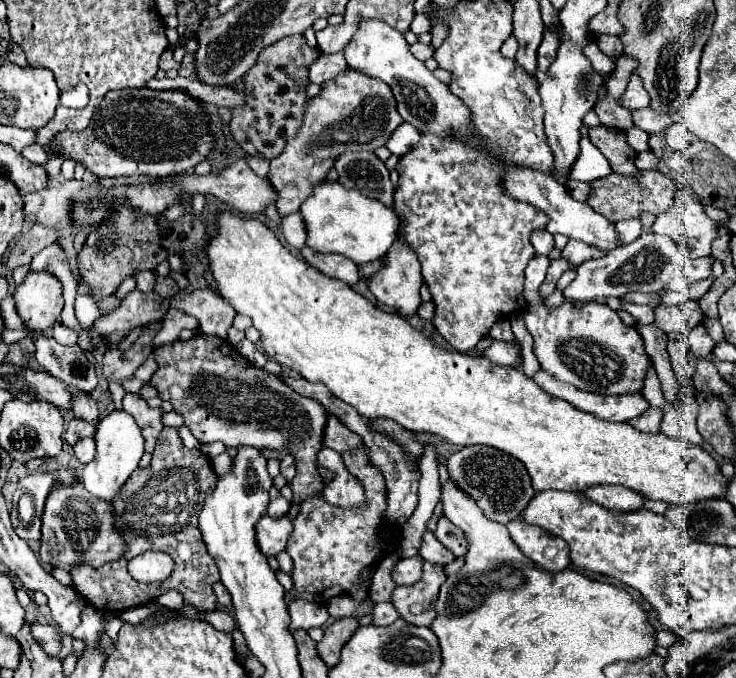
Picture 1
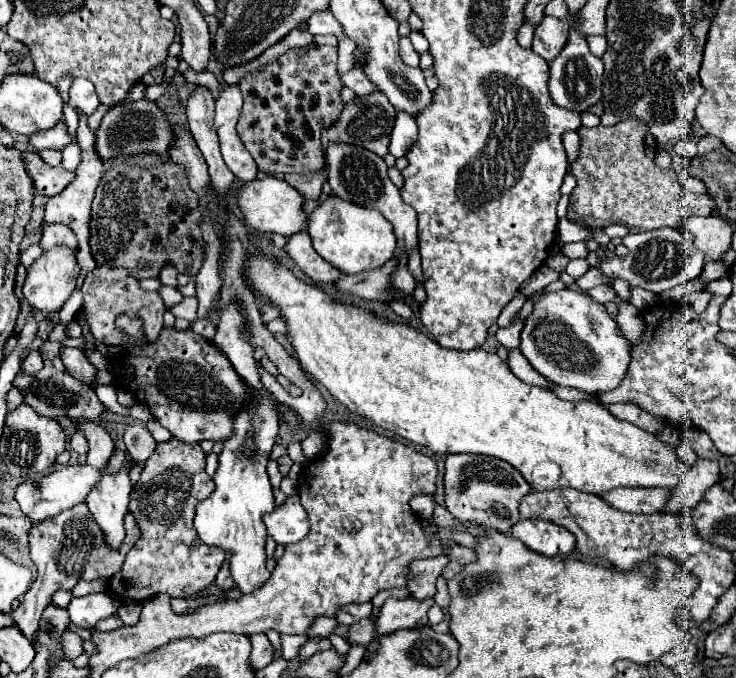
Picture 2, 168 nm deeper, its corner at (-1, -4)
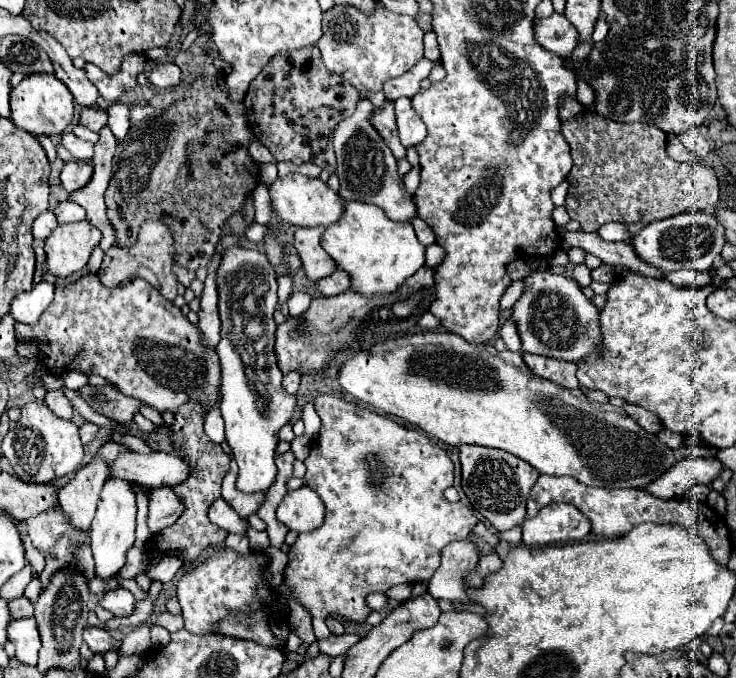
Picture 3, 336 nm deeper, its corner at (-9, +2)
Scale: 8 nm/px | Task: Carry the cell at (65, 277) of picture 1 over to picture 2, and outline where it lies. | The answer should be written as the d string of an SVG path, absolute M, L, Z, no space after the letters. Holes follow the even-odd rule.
M47 224L43 228L41 246L43 246L43 250L47 250L47 248L51 248L55 244L67 244L67 246L75 246L77 248L75 232L65 224Z

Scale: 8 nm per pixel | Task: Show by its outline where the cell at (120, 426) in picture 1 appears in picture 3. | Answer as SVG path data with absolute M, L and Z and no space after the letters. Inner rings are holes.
M109 478L99 496L97 514L91 524L91 550L95 558L97 578L109 580L125 564L125 554L135 542L135 516L137 516L137 506L135 506L135 492L131 488L131 482L121 478Z

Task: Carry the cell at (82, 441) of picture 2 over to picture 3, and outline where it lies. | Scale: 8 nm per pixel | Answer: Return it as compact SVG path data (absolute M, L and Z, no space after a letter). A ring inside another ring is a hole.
M85 422L85 424L79 428L79 432L81 432L81 442L83 442L83 444L89 444L93 438L97 438L99 426L97 426L97 424L91 424L91 422Z

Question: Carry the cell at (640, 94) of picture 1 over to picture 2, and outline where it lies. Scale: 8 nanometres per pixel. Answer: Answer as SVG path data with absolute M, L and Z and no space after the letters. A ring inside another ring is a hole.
M629 118L611 128L581 126L577 134L581 138L581 150L569 170L577 180L577 186L569 196L569 220L593 230L611 224L651 230L665 226L681 228L685 218L713 212L715 204L707 192L693 194L679 184L673 168L665 170L655 166L657 142L637 118Z

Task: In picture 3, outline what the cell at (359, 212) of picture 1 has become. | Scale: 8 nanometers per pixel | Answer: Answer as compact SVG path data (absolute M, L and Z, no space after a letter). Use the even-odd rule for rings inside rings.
M343 202L343 216L325 228L321 246L351 276L351 288L363 294L393 292L425 264L425 246L407 222L393 222L371 204Z

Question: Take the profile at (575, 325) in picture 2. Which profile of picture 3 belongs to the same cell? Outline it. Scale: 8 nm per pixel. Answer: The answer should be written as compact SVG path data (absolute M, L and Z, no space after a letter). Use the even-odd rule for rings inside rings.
M535 272L525 280L525 296L517 300L511 316L515 318L523 342L523 352L581 364L589 354L603 356L603 330L599 328L599 310L581 292L575 280L545 272Z

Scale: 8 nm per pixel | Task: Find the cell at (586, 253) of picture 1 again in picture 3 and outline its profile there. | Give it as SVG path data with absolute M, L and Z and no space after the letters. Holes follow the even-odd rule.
M577 264L573 270L573 280L579 286L589 286L591 284L591 270L585 264Z

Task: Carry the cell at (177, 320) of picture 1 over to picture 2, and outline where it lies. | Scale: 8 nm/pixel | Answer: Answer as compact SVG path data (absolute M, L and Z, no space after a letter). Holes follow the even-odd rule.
M161 285L161 290L159 290L159 294L163 299L163 302L166 307L172 307L180 303L183 299L182 294L179 292L177 288L165 285Z

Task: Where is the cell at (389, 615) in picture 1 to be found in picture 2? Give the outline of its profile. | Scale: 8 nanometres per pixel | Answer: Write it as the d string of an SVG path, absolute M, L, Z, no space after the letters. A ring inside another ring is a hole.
M365 618L365 620L361 620L361 622L355 622L355 624L353 624L353 628L349 630L347 640L349 640L351 644L367 646L367 644L371 642L371 638L373 638L373 630L375 630L375 620Z

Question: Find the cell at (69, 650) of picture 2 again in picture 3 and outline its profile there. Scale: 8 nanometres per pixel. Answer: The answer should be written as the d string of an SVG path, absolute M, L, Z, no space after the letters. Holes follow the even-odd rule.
M87 626L87 628L83 630L83 640L85 640L87 646L91 648L91 652L107 652L107 650L111 650L111 648L119 648L119 646L121 646L121 642L113 640L107 630L93 628L93 626Z

